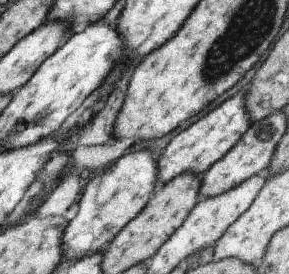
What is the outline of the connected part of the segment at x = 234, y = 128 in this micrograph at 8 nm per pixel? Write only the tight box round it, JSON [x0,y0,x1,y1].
[156,93,250,185]

